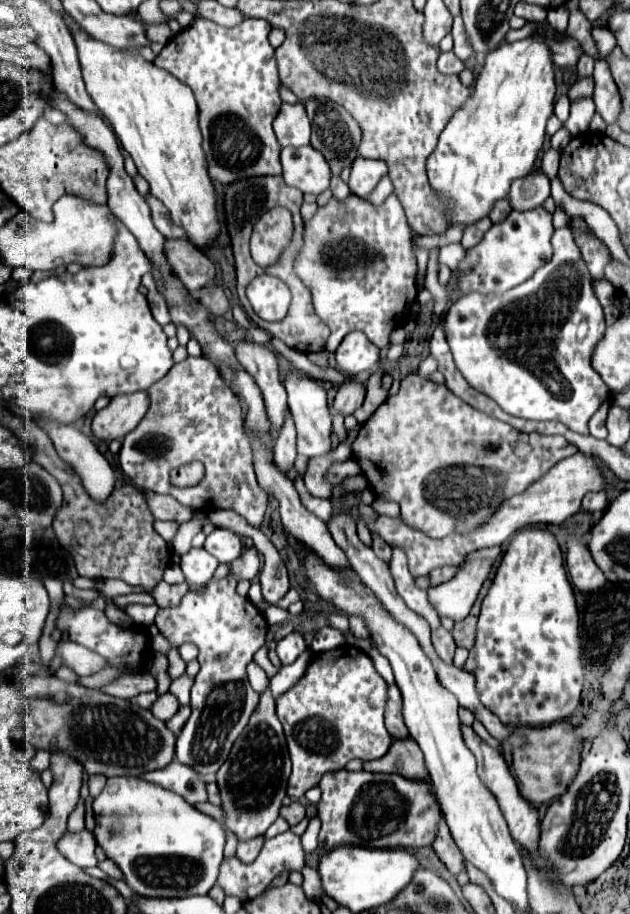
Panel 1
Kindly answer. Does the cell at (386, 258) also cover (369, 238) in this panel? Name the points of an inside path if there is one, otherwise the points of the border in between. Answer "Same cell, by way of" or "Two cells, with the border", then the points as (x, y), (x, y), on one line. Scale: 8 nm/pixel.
Same cell, by way of (380, 246)

